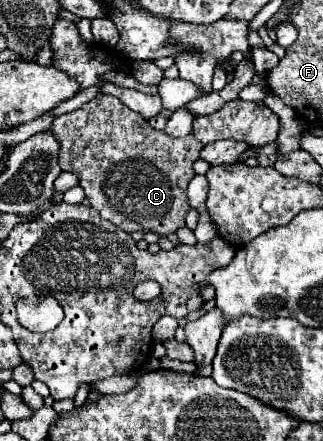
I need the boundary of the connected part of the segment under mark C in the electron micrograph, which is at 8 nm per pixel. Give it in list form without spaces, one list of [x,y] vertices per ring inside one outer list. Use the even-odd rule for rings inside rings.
[[[100,93],[90,103],[82,105],[76,111],[64,113],[54,119],[52,133],[60,141],[60,167],[62,171],[70,171],[78,175],[80,187],[86,191],[90,205],[110,223],[120,227],[126,233],[148,233],[154,231],[162,237],[176,233],[186,225],[186,211],[190,209],[186,187],[194,177],[192,165],[200,155],[202,143],[198,143],[192,135],[174,139],[162,131],[156,131],[148,125],[148,121],[134,111],[130,111],[120,99],[112,95]]]

